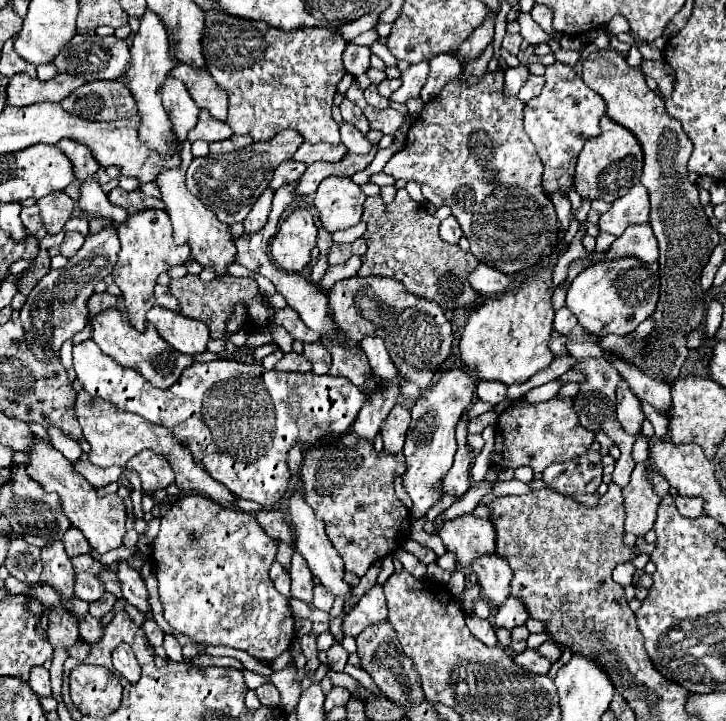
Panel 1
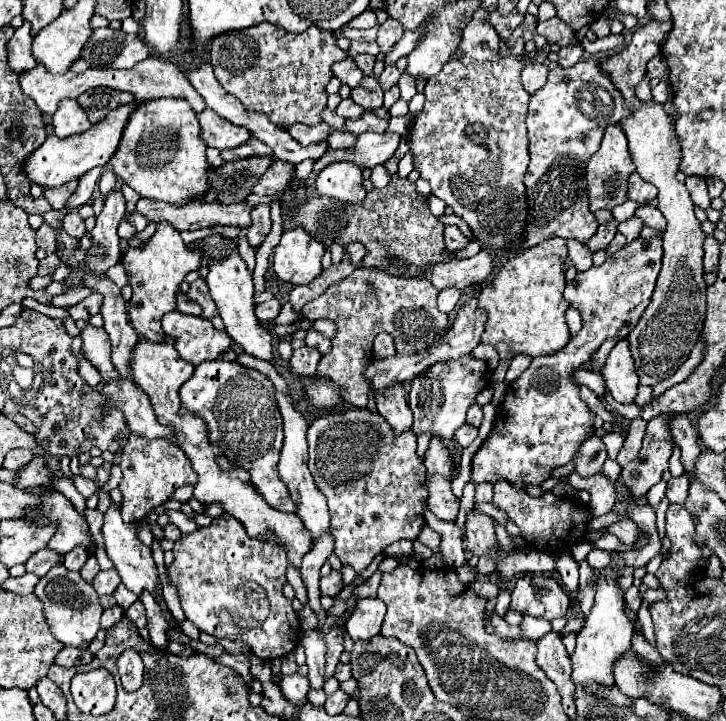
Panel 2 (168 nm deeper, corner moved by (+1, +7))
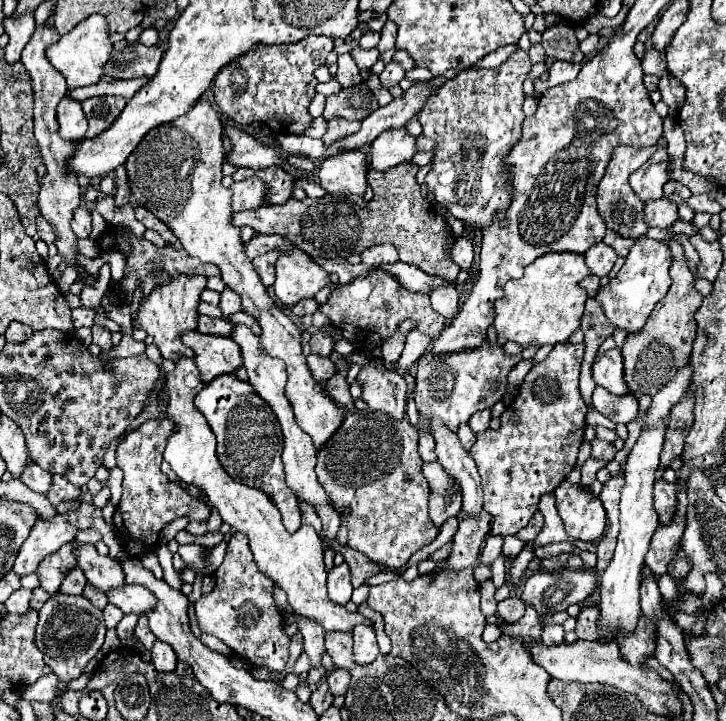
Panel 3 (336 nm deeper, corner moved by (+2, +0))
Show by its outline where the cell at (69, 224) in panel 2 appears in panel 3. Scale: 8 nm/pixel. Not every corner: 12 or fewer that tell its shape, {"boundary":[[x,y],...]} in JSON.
{"boundary":[[79,206],[71,228],[77,238],[89,238],[91,212]]}

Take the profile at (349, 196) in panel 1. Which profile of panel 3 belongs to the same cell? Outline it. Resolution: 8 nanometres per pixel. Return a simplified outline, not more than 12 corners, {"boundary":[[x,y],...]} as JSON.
{"boundary":[[339,150],[327,156],[319,184],[327,192],[363,196],[367,154]]}

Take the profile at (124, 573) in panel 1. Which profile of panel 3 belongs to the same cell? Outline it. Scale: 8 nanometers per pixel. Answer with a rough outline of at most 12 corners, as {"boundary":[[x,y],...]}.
{"boundary":[[157,640],[151,654],[157,672],[175,672],[173,648]]}

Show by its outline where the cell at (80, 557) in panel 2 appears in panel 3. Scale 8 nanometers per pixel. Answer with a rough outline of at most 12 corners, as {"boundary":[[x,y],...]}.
{"boundary":[[71,570],[63,580],[61,594],[79,596],[87,584],[81,570]]}

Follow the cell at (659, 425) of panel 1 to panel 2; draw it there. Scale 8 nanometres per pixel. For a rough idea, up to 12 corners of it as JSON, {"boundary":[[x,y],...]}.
{"boundary":[[675,447],[669,459],[669,471],[679,477],[685,470],[681,462],[681,450]]}

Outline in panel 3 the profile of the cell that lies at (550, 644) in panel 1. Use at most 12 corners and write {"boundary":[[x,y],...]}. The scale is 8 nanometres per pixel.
{"boundary":[[585,606],[577,616],[577,636],[597,640],[601,612],[597,606]]}

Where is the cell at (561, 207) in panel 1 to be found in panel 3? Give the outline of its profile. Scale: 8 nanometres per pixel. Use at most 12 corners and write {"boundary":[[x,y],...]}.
{"boundary":[[549,252],[505,284],[499,336],[567,342],[591,276],[583,254]]}

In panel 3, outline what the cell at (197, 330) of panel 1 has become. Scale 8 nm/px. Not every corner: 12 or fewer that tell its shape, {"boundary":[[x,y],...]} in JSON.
{"boundary":[[191,330],[181,340],[195,352],[205,384],[243,366],[231,338]]}

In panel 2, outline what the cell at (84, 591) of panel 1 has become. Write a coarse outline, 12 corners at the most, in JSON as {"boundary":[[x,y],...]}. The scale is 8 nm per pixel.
{"boundary":[[100,571],[92,587],[102,595],[112,595],[118,587],[118,571]]}

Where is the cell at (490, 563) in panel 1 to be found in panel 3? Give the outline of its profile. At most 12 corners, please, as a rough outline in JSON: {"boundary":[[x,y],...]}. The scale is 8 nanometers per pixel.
{"boundary":[[429,420],[437,460],[461,484],[463,512],[479,514],[473,458],[441,420]]}

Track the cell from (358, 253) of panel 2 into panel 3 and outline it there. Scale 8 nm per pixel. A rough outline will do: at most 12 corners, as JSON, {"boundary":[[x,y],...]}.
{"boundary":[[379,244],[361,252],[367,266],[395,264],[397,250],[391,244]]}

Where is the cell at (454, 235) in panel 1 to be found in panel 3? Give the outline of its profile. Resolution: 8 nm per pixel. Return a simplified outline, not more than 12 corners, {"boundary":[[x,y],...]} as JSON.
{"boundary":[[459,238],[451,250],[453,262],[469,270],[473,246],[467,238]]}

